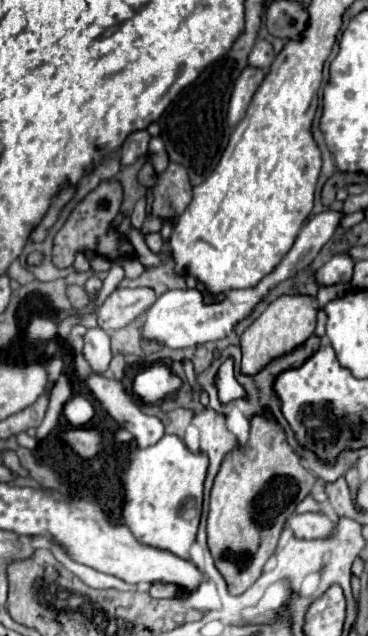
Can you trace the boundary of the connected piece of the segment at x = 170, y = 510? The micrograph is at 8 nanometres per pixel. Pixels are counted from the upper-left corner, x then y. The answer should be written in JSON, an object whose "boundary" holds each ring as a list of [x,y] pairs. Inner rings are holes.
{"boundary":[[[163,436],[157,444],[133,452],[123,476],[123,522],[141,544],[169,550],[175,556],[189,560],[189,548],[195,542],[201,518],[207,466],[207,456],[189,452],[177,436]]]}

